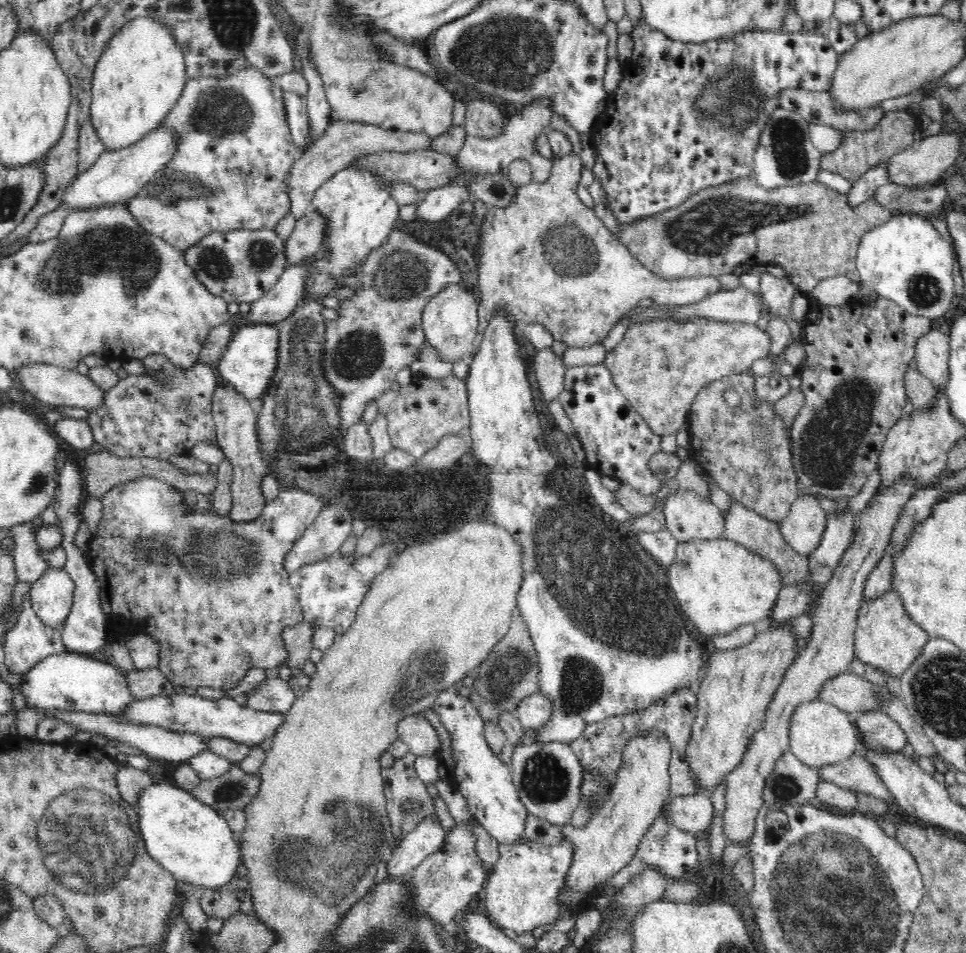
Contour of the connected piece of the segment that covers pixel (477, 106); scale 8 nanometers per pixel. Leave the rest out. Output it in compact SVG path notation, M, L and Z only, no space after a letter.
M477 97L466 105L465 124L470 136L490 139L506 132L506 116L492 101Z

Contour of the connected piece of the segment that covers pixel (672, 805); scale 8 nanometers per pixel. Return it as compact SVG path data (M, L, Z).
M681 795L675 796L663 807L678 827L688 832L698 833L706 830L714 820L714 803L709 795Z

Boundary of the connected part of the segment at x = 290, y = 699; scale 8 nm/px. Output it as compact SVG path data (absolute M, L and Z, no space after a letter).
M265 677L245 695L249 707L264 711L287 712L295 701L289 680L280 677Z

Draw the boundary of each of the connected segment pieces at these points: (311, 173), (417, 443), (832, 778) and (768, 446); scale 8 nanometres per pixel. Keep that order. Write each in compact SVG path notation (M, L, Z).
M331 120L328 126L319 136L314 148L304 152L294 164L293 172L290 172L290 195L292 195L291 215L298 220L302 218L312 207L314 191L334 171L349 165L366 156L376 156L382 152L393 152L394 154L412 154L412 152L428 152L434 148L435 137L426 133L415 133L410 131L389 131L372 124L364 122L352 122L346 120Z
M454 374L436 380L436 378L412 378L410 383L402 386L394 399L394 404L390 406L388 412L388 430L392 439L393 447L402 449L414 457L420 457L426 450L433 447L442 435L446 433L458 433L465 424L469 424L470 397L468 397L468 387L464 380L458 379Z
M859 753L845 761L818 765L817 775L820 781L830 782L839 787L856 789L864 793L872 793L872 795L888 801L893 800L874 769Z
M750 371L726 377L702 388L688 412L690 443L688 448L704 471L732 498L752 508L757 516L781 524L792 504L800 496L796 474L790 461L787 427L772 414L767 404L753 397Z

